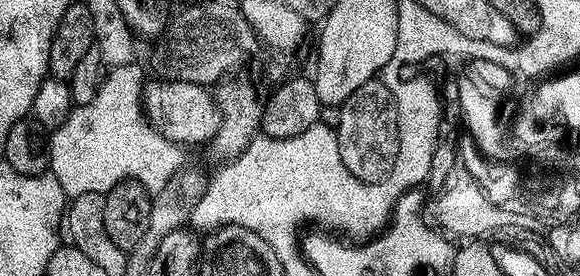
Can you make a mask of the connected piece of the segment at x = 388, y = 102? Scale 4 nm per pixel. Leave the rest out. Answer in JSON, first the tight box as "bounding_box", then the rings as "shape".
{"bounding_box":[334,77,399,184],"shape":[[[375,77],[360,85],[339,106],[338,123],[334,127],[344,167],[366,184],[382,181],[392,171],[399,152],[398,105],[389,84],[380,80]]]}

